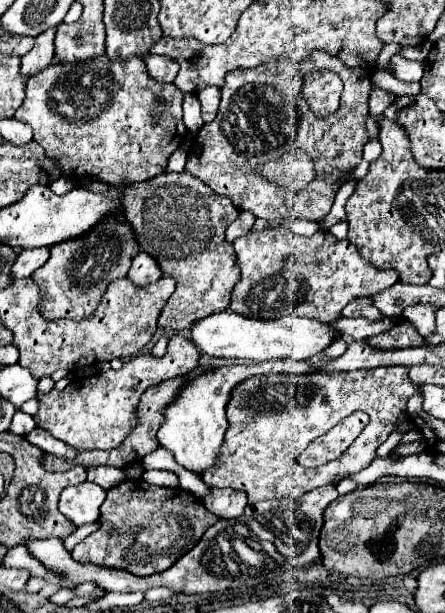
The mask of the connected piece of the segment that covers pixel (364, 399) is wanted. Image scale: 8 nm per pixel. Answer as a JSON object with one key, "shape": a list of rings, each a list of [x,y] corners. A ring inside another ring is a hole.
{"shape":[[[391,366],[391,368],[375,368],[375,370],[355,370],[355,372],[339,372],[339,374],[327,374],[327,372],[309,372],[309,374],[267,374],[267,376],[251,376],[235,390],[231,392],[231,398],[227,402],[227,434],[223,440],[223,446],[219,450],[219,458],[215,460],[215,466],[211,470],[205,470],[201,474],[203,482],[207,482],[213,488],[233,488],[243,490],[249,498],[249,504],[271,500],[271,498],[301,498],[303,492],[311,492],[319,486],[333,484],[333,478],[337,474],[353,474],[371,464],[375,458],[375,450],[379,444],[383,444],[389,436],[389,432],[399,424],[407,422],[407,400],[411,394],[417,392],[417,386],[409,380],[409,368],[403,366]],[[355,410],[363,410],[369,414],[371,422],[367,424],[365,432],[361,432],[353,441],[349,450],[335,462],[329,462],[321,468],[303,468],[297,462],[297,456],[301,450],[317,438],[317,434],[325,434],[329,428],[333,428],[337,422],[353,414]]]}

